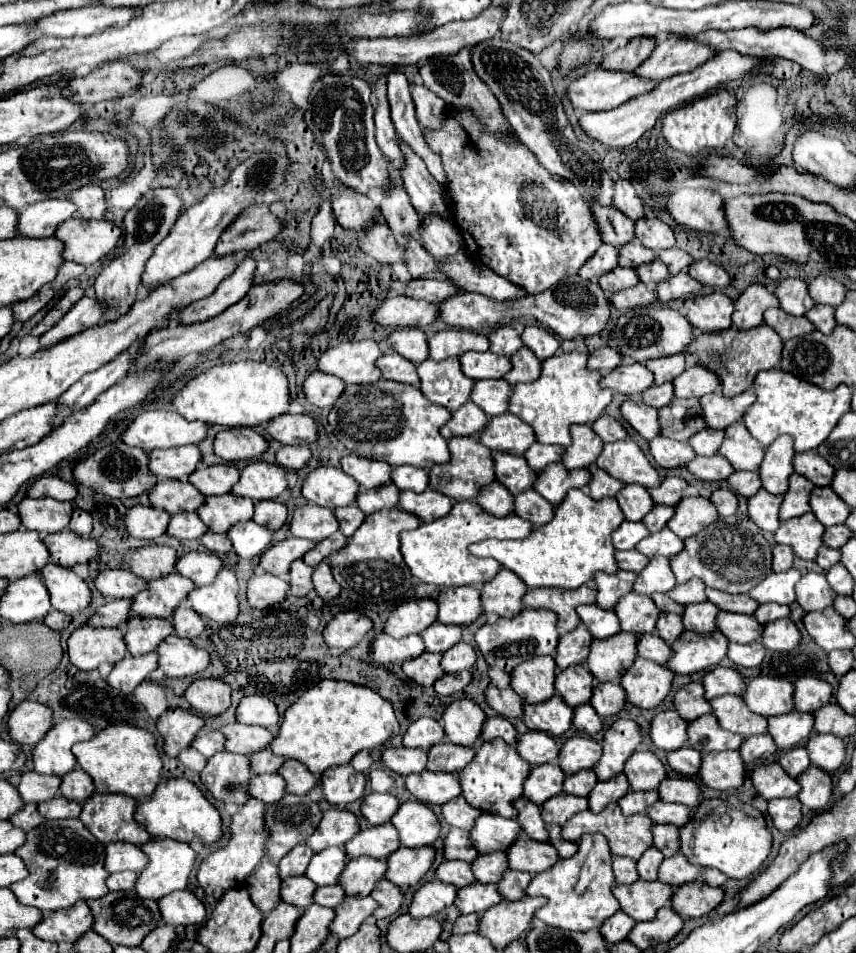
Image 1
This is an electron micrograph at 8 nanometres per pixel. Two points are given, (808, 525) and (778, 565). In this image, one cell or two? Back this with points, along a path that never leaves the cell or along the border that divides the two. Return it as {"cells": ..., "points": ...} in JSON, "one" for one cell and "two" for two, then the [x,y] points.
{"cells":"two","points":[[777,544],[789,545],[794,550],[795,557]]}

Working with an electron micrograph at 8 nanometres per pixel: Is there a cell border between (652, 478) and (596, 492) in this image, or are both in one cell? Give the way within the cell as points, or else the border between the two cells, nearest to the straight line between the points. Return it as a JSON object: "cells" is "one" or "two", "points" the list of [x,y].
{"cells":"two","points":[[596,464],[598,467],[600,467],[600,469],[607,471],[612,477],[619,479],[620,481],[622,481],[622,483],[625,484]]}

